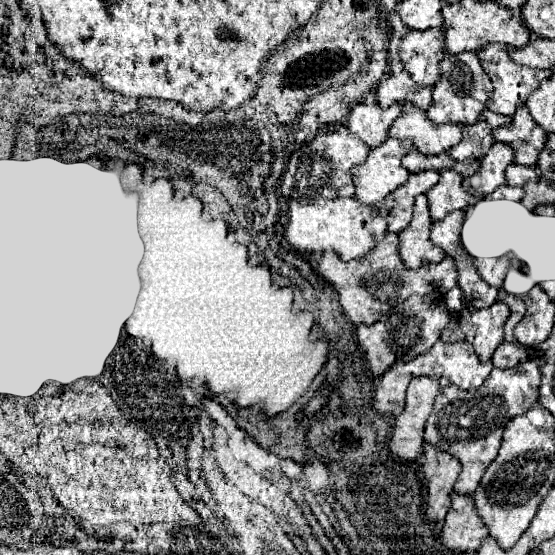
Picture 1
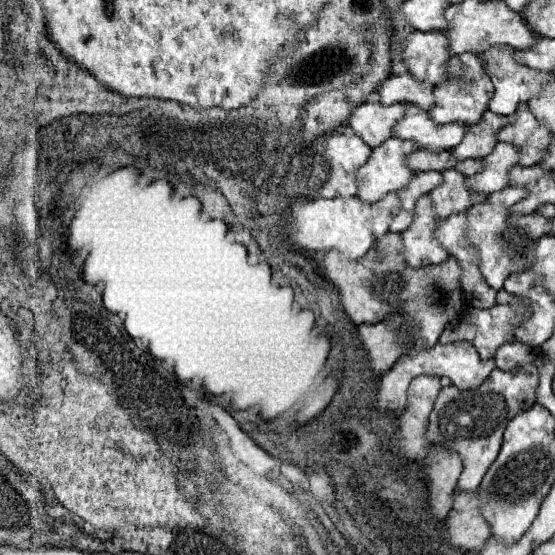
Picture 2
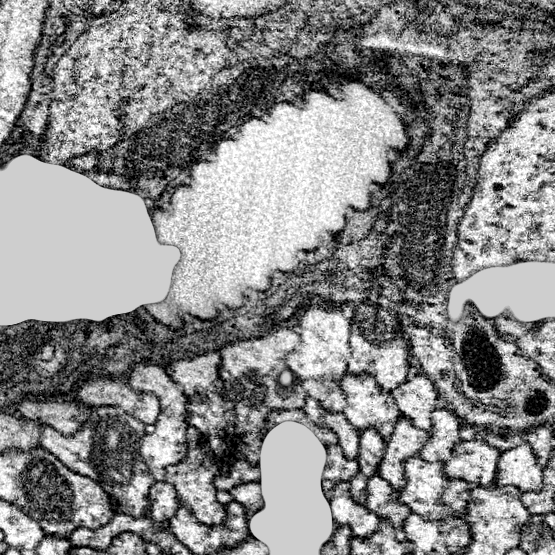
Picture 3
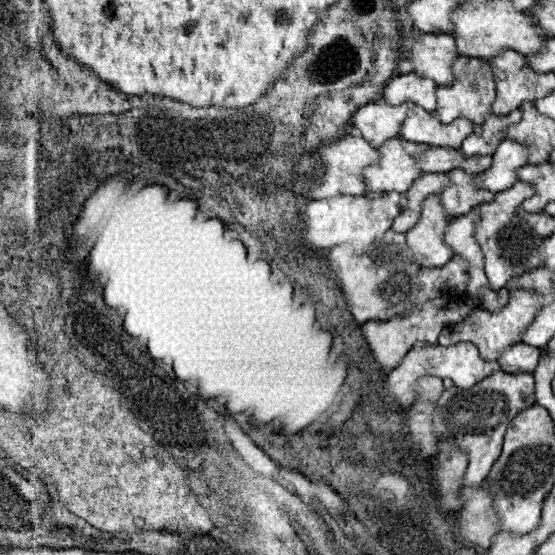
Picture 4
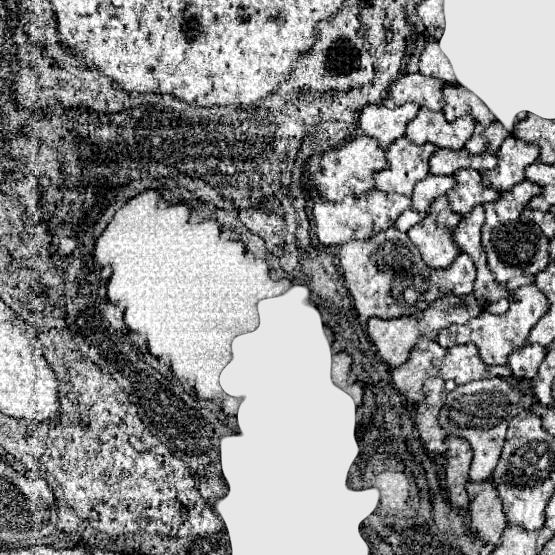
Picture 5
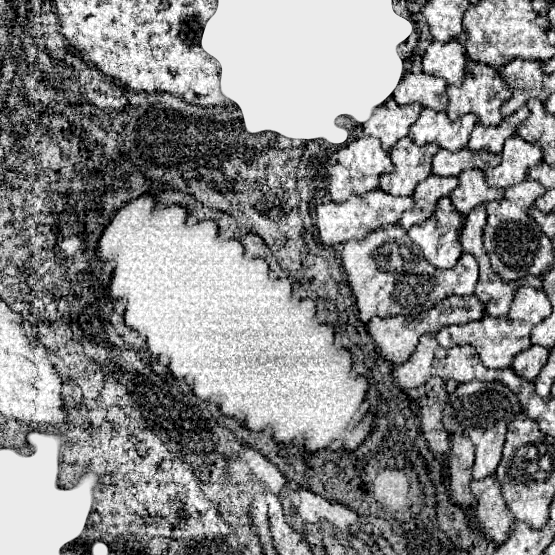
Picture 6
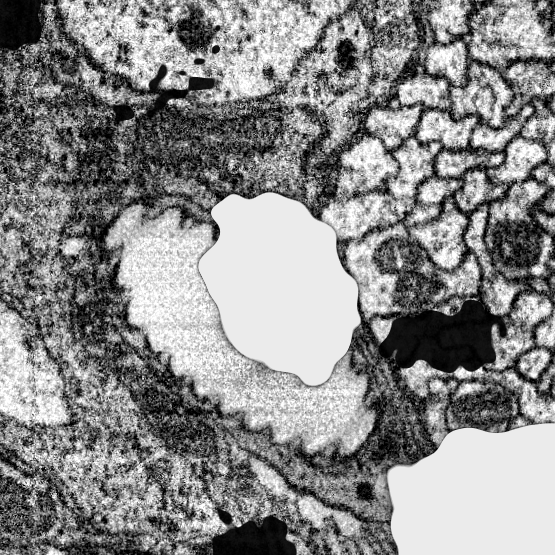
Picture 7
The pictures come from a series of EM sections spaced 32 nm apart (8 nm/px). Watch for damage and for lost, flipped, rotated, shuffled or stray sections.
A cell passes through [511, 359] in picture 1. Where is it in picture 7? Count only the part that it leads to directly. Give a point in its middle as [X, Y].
[531, 365]

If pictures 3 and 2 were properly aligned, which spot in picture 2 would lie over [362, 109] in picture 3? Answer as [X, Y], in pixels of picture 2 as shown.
[98, 220]

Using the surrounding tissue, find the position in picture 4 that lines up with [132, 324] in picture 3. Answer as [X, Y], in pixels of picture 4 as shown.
[346, 414]

